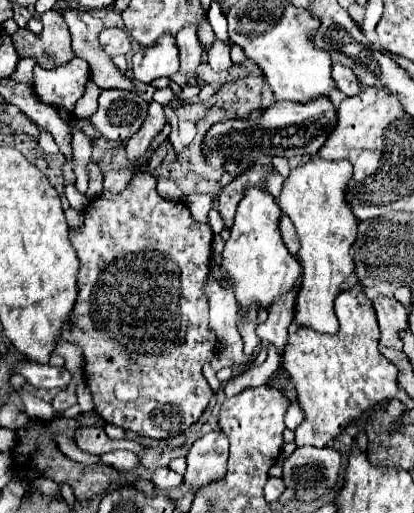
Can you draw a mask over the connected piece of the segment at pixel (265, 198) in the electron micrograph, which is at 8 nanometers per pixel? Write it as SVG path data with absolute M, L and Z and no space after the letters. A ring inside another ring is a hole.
M247 188L243 200L237 206L235 224L231 228L231 238L223 248L221 268L229 272L229 282L221 282L223 288L231 288L241 312L247 312L251 306L265 308L273 304L277 296L291 292L295 280L301 276L299 262L289 254L279 234L281 208L275 198L263 188Z

